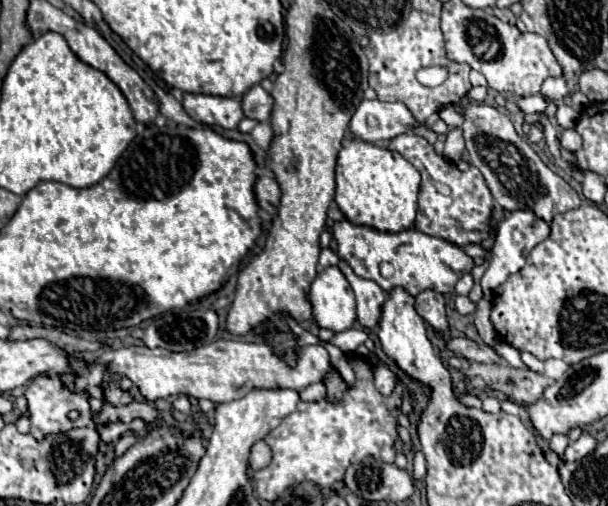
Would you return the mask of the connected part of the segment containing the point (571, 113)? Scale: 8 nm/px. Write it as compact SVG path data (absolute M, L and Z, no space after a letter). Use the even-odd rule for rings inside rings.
M558 103L556 121L558 121L558 125L560 125L562 129L572 129L572 127L576 125L576 121L578 121L578 113L576 113L572 107L568 107L568 105L564 105L564 103Z

